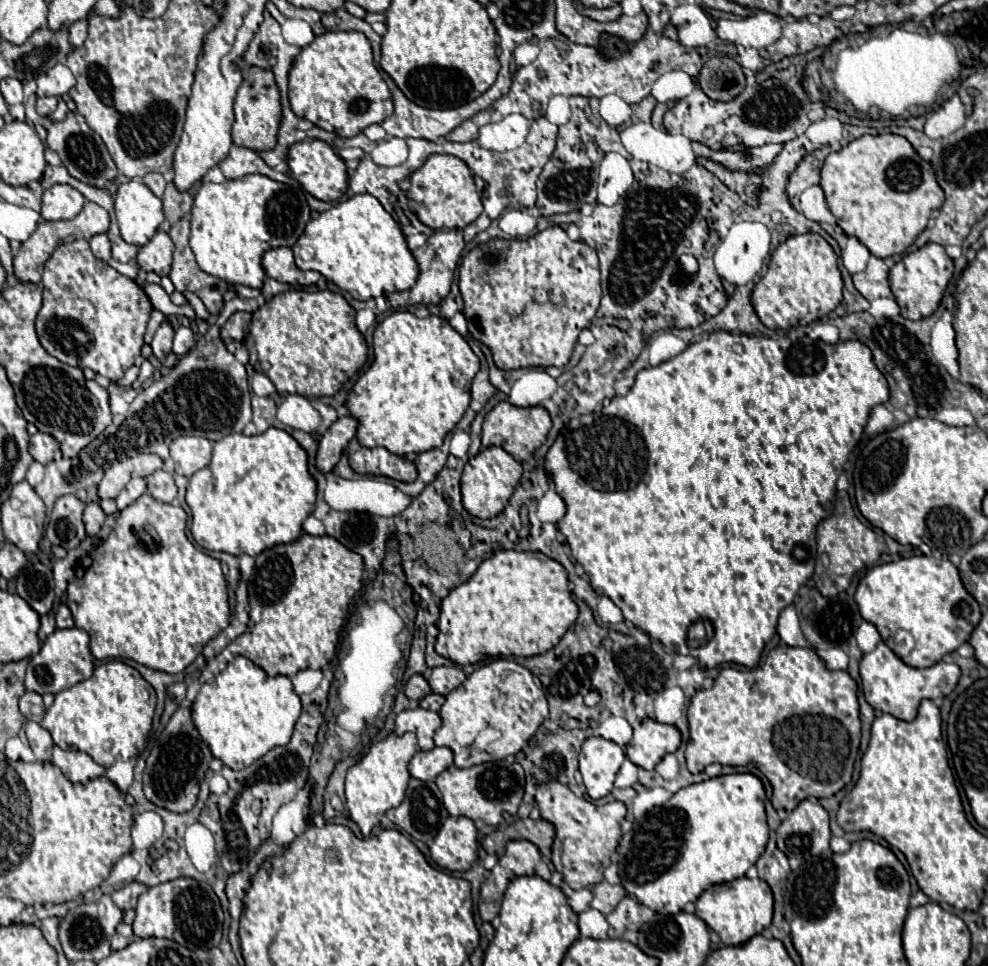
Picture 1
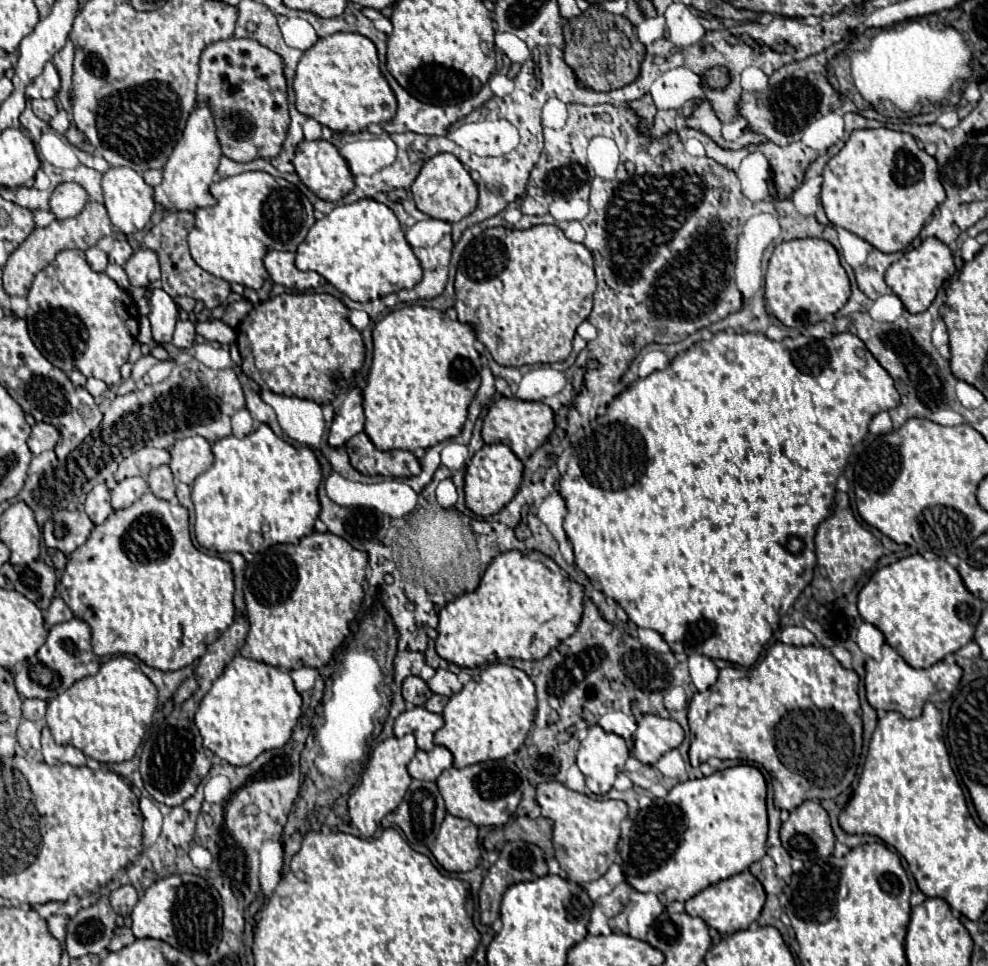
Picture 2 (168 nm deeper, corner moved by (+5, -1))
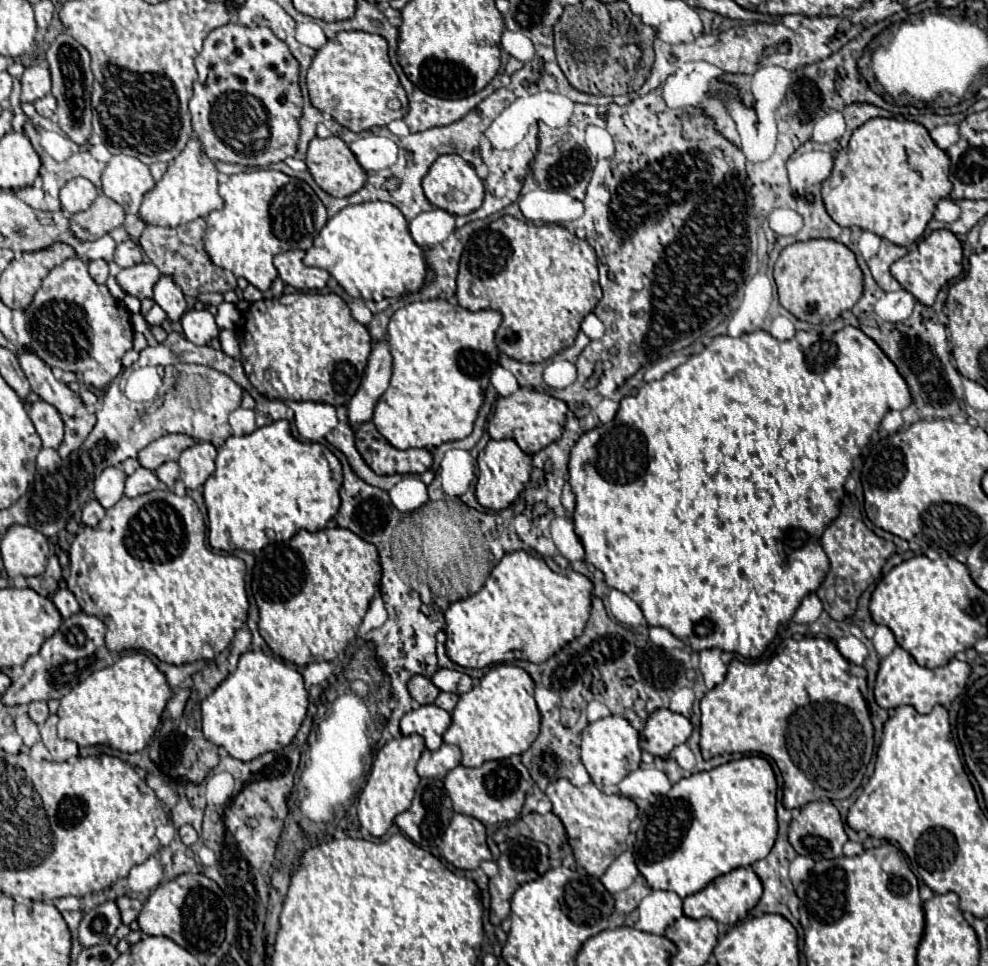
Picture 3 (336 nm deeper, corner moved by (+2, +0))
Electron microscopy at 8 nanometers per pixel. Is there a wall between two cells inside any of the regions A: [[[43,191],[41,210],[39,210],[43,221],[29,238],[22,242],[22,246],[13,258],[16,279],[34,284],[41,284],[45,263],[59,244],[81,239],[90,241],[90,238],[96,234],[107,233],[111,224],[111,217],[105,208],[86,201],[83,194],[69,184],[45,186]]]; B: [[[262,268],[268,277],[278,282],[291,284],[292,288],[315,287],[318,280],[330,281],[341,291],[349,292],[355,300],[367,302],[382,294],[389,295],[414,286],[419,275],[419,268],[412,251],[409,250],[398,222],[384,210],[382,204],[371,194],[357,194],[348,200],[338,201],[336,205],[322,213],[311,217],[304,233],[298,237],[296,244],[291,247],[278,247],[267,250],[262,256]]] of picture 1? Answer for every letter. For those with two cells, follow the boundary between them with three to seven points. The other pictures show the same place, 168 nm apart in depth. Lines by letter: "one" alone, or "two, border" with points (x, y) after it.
A: two, border (85, 200), (81, 210), (73, 217), (43, 221)
B: two, border (291, 247), (294, 263), (300, 269), (314, 270), (323, 278)

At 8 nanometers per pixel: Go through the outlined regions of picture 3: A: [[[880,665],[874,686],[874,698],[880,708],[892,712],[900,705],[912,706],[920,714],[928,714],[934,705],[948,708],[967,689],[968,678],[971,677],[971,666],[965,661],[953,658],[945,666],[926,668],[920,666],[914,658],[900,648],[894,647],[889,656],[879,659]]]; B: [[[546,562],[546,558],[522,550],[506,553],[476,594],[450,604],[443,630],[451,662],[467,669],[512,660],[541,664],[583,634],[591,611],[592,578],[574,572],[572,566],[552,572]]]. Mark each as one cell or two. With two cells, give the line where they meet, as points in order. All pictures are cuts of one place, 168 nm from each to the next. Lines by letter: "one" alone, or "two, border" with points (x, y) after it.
A: one
B: one

